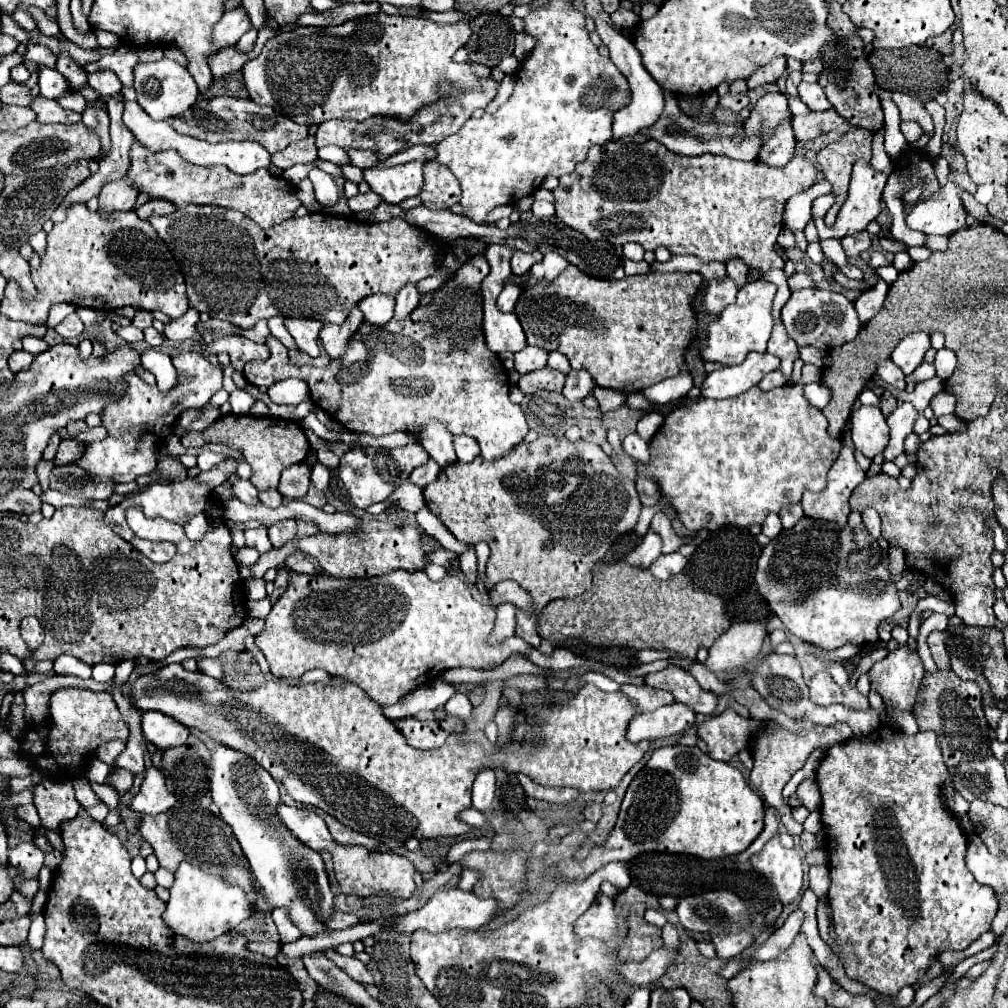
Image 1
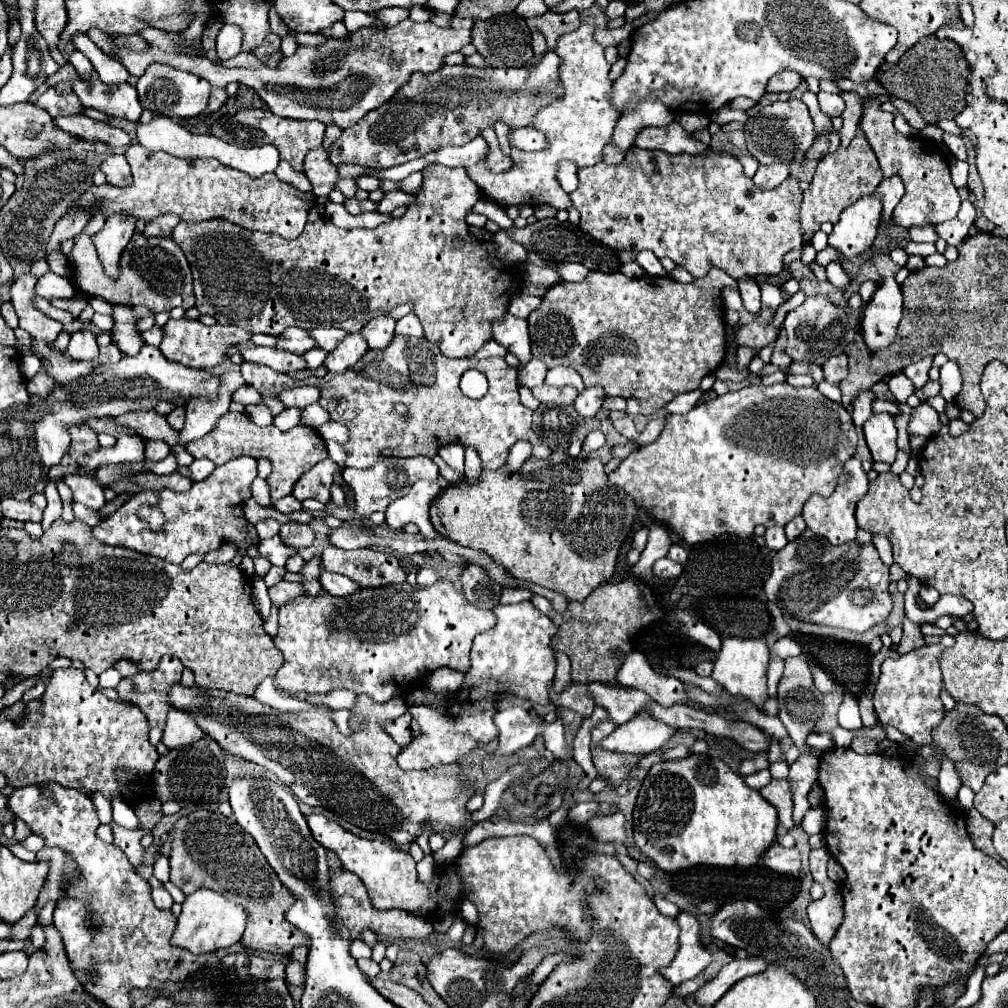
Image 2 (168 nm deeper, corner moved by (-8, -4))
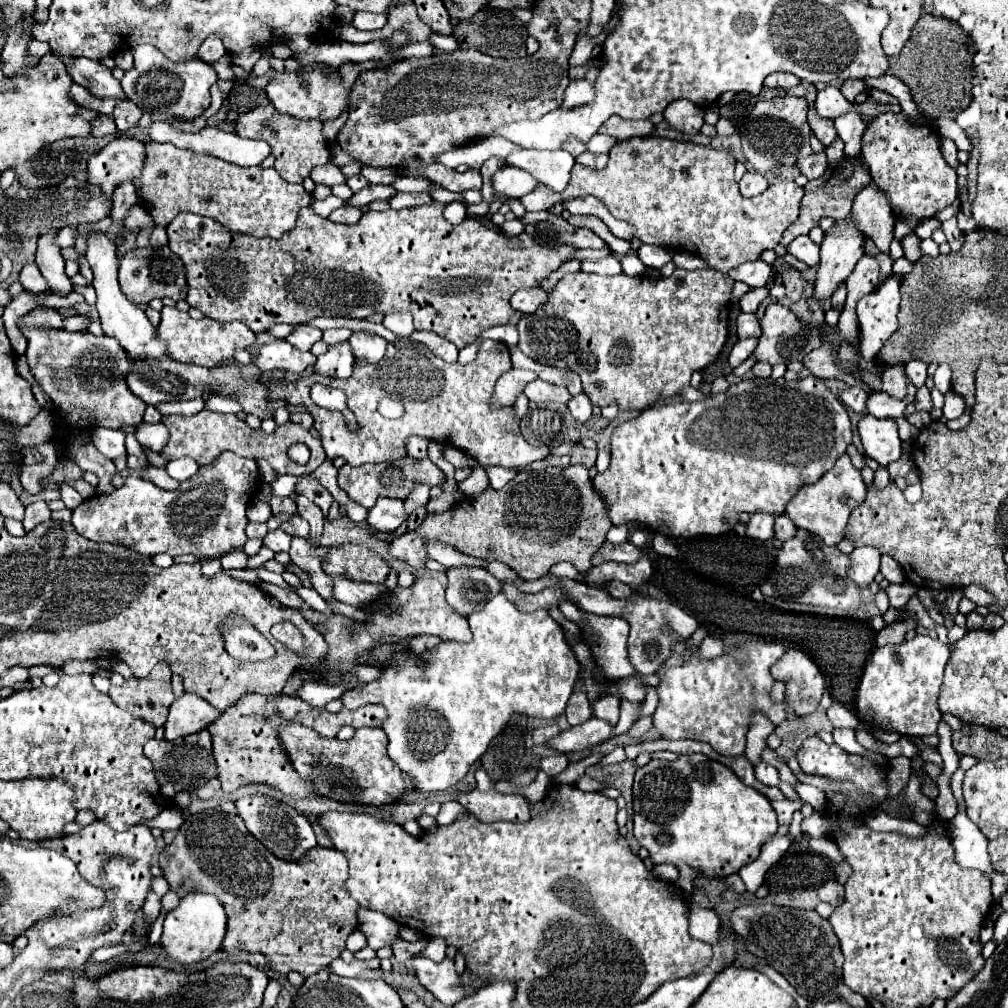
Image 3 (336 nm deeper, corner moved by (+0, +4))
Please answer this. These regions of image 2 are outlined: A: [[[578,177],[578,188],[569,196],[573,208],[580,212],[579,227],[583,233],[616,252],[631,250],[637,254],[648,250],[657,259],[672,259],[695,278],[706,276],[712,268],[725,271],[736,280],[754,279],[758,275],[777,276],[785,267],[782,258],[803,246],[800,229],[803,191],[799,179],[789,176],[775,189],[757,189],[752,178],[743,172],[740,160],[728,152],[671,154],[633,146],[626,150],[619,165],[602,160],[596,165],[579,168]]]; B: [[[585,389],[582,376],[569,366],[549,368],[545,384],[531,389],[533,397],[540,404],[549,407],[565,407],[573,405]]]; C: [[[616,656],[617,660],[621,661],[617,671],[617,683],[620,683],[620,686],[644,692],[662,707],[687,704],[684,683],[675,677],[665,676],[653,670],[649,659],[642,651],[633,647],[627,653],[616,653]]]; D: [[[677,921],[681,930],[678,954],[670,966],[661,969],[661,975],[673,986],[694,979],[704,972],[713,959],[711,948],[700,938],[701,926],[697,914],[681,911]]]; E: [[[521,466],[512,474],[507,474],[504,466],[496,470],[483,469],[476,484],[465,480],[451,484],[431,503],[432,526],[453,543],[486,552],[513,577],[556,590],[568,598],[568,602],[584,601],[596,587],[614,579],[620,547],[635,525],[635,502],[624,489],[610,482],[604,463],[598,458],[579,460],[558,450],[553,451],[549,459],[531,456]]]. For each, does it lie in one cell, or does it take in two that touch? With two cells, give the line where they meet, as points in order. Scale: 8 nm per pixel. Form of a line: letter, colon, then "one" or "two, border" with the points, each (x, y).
A: one
B: two, border (545, 384), (553, 386), (571, 385), (579, 393)
C: one
D: one
E: one

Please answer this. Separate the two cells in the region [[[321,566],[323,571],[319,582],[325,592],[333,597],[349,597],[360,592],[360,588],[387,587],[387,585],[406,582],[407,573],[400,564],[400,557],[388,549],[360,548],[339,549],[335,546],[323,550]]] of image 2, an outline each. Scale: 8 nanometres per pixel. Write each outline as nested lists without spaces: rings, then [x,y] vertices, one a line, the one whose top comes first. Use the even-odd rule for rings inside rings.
[[[329,546],[323,550],[321,566],[323,570],[352,579],[361,588],[387,587],[387,585],[404,583],[407,578],[407,573],[400,564],[400,557],[388,549],[365,547],[347,550]]]
[[[326,570],[322,571],[319,582],[325,592],[330,593],[333,597],[349,597],[360,592],[361,588],[352,579]]]

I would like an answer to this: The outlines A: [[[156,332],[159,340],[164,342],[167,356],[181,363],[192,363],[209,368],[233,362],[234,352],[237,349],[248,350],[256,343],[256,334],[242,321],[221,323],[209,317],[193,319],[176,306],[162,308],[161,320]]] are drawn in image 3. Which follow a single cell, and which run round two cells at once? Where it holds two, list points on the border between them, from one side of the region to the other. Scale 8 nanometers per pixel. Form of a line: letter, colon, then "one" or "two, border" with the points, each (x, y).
A: one

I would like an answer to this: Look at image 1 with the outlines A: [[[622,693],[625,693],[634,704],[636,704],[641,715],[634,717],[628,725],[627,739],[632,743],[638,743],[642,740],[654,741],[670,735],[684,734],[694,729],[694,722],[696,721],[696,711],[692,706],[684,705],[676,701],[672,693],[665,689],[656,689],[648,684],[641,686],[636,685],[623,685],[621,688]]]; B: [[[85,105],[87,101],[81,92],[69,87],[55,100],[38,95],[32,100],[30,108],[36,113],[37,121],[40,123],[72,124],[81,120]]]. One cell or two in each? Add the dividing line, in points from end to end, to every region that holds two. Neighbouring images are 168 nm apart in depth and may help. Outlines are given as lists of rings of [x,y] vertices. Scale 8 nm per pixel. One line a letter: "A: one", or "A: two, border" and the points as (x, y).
A: two, border (674, 699), (672, 702), (653, 710), (641, 712)
B: two, border (55, 99), (64, 108), (80, 113)

